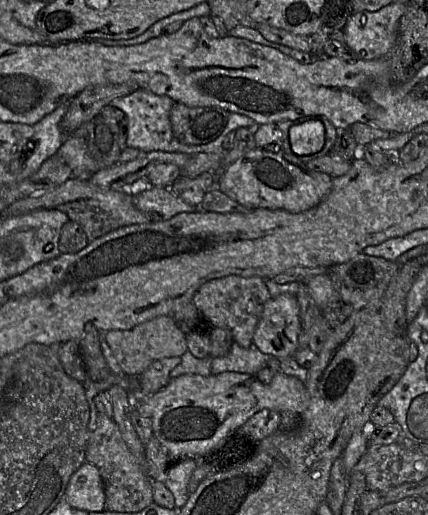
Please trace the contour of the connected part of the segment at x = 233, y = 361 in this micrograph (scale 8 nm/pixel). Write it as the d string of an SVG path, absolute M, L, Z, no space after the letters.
M234 341L230 352L223 357L212 358L212 375L222 372L239 372L256 375L258 371L272 358L253 343L249 348L243 348Z

